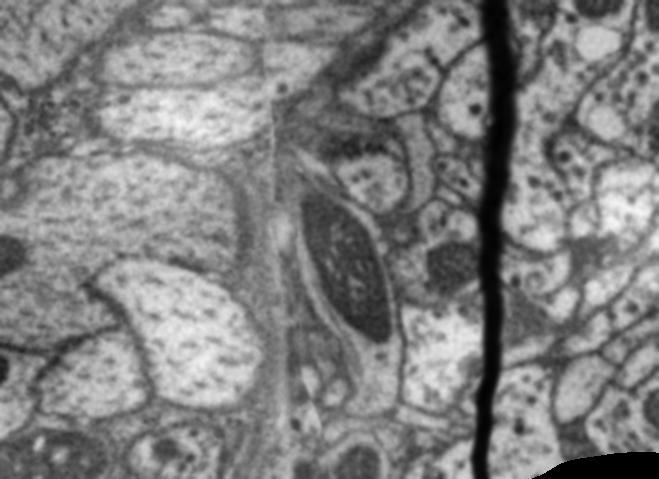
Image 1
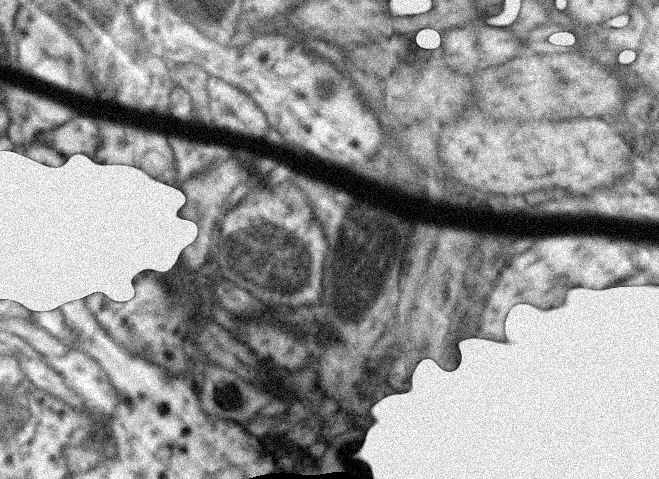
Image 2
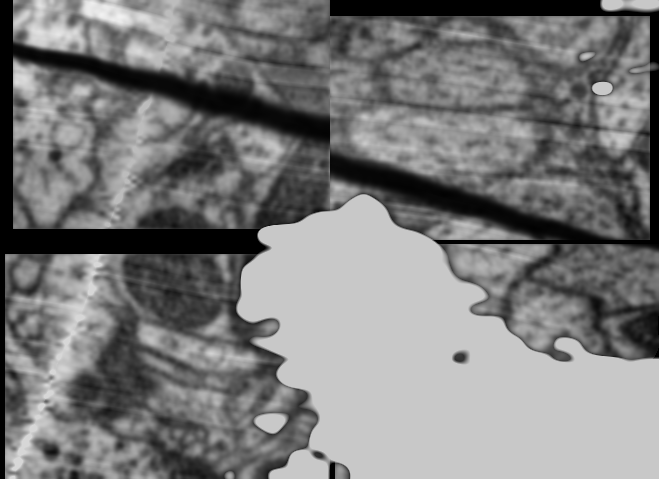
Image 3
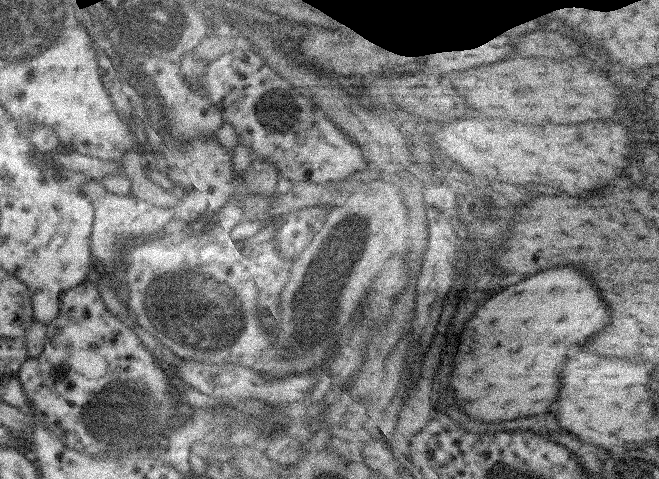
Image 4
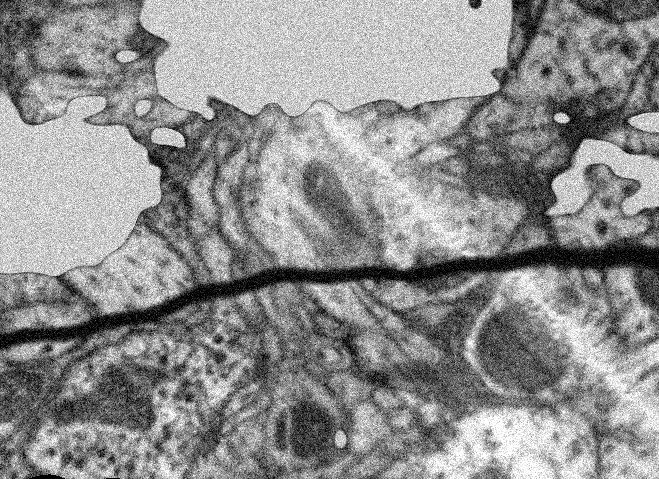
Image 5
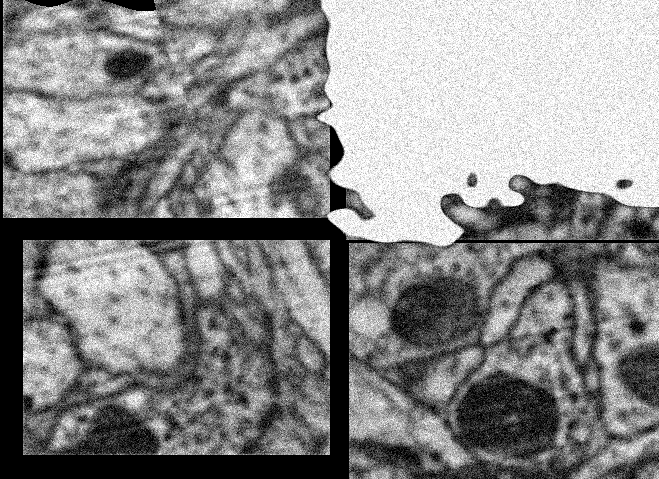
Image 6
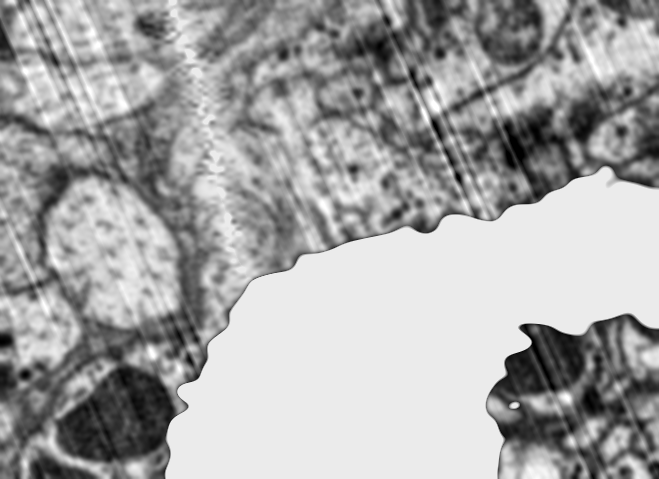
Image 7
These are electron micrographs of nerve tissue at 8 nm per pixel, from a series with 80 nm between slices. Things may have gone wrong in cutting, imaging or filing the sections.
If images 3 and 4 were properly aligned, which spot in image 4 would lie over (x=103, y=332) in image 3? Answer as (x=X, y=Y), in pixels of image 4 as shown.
(x=123, y=359)

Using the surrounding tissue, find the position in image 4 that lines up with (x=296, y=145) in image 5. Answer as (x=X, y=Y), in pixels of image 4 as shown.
(x=376, y=196)

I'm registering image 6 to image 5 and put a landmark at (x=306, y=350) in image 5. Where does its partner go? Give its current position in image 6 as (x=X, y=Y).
(x=296, y=384)

